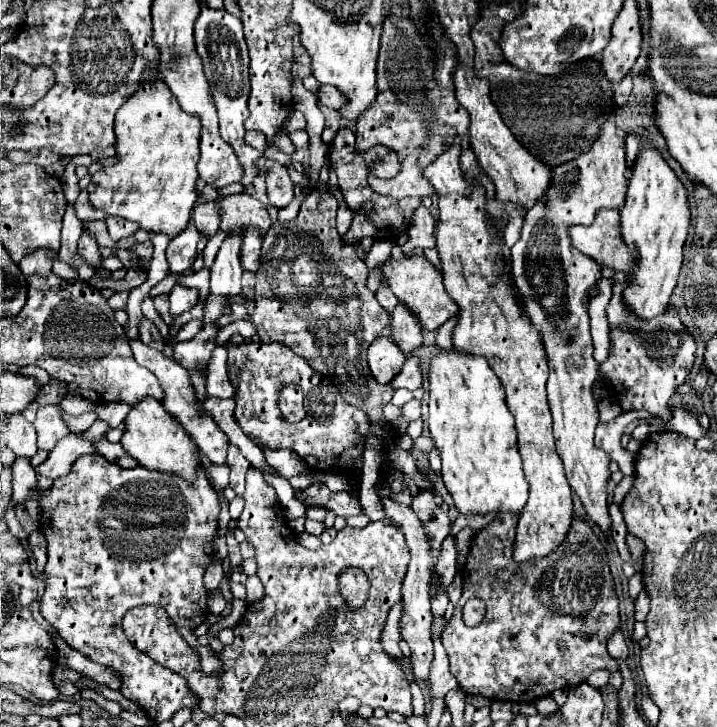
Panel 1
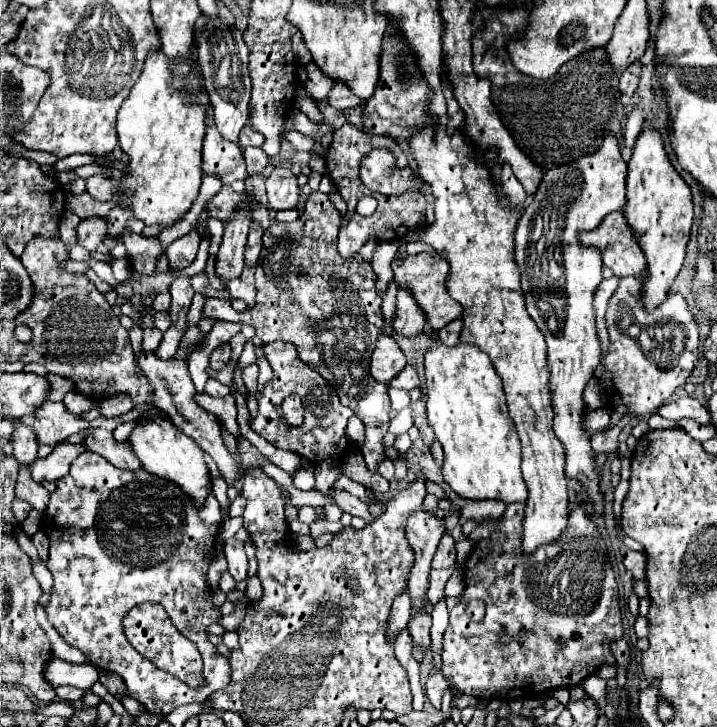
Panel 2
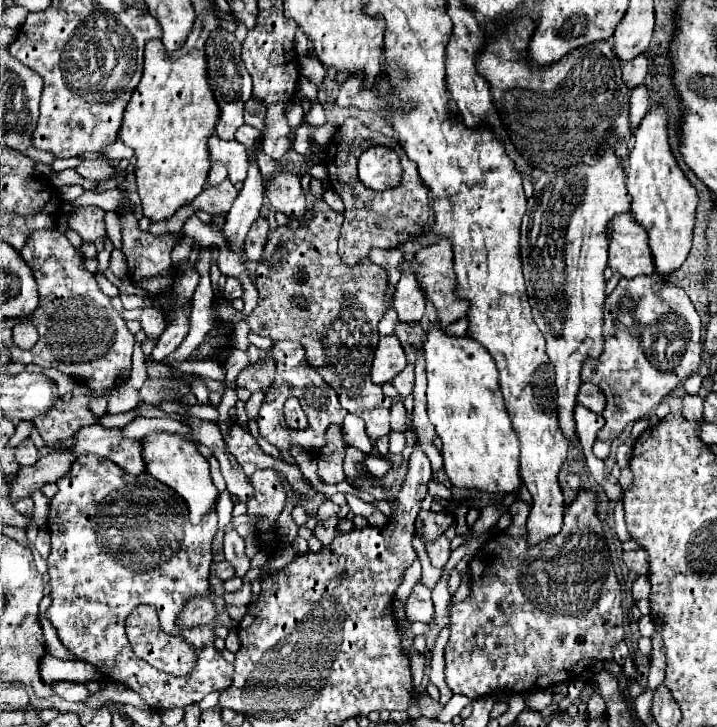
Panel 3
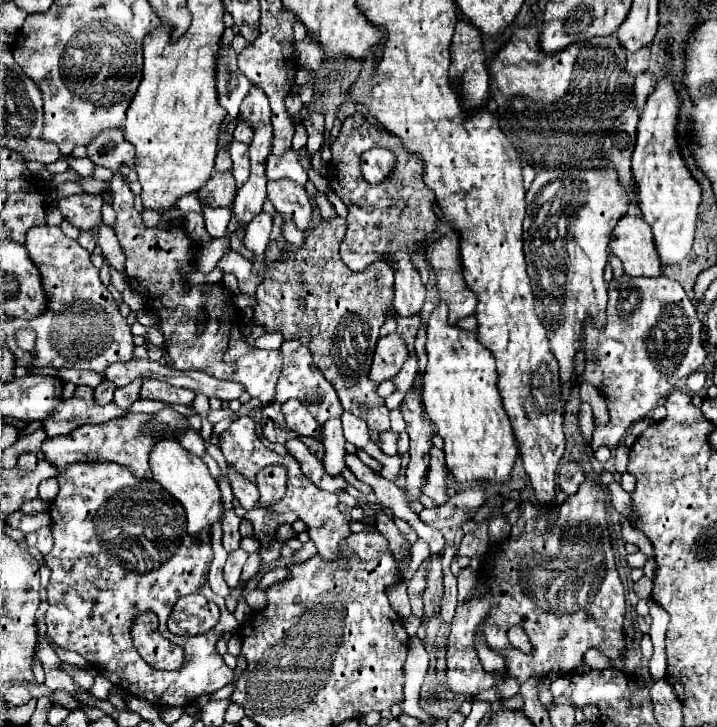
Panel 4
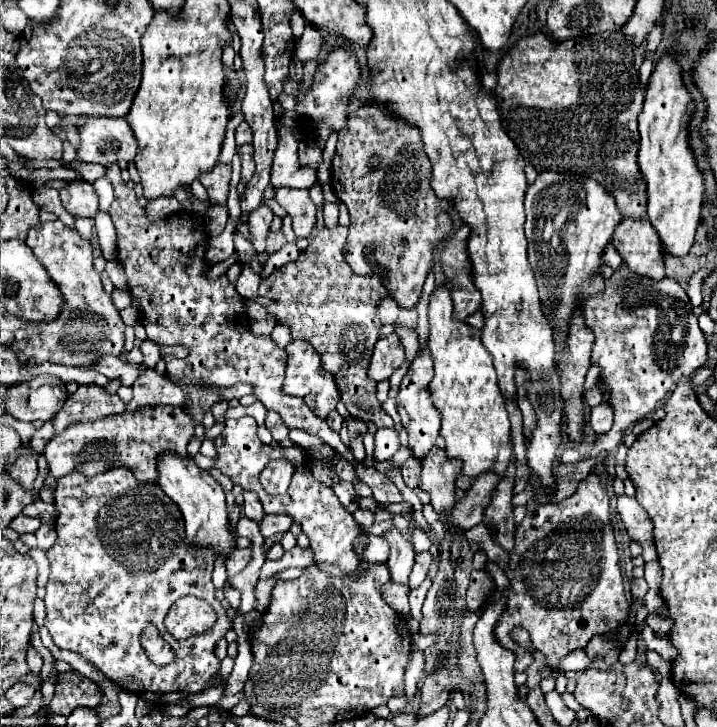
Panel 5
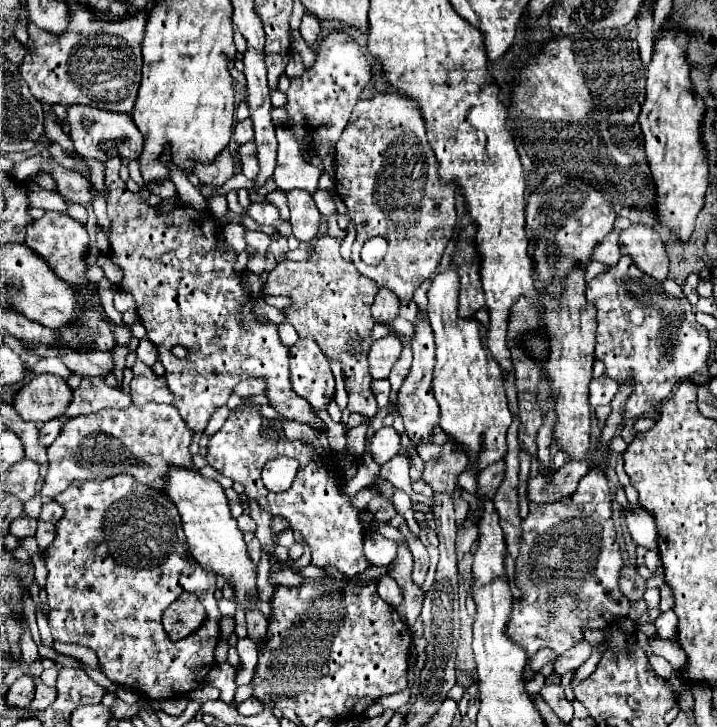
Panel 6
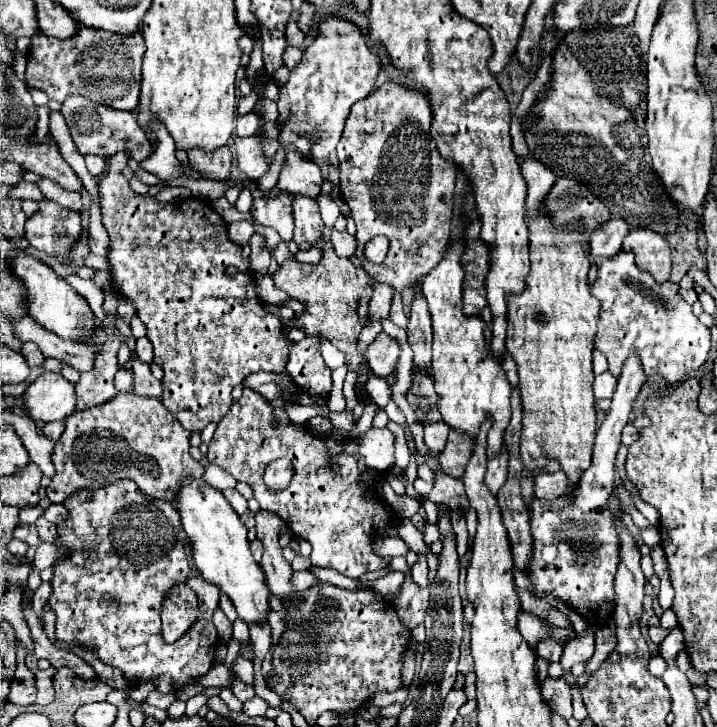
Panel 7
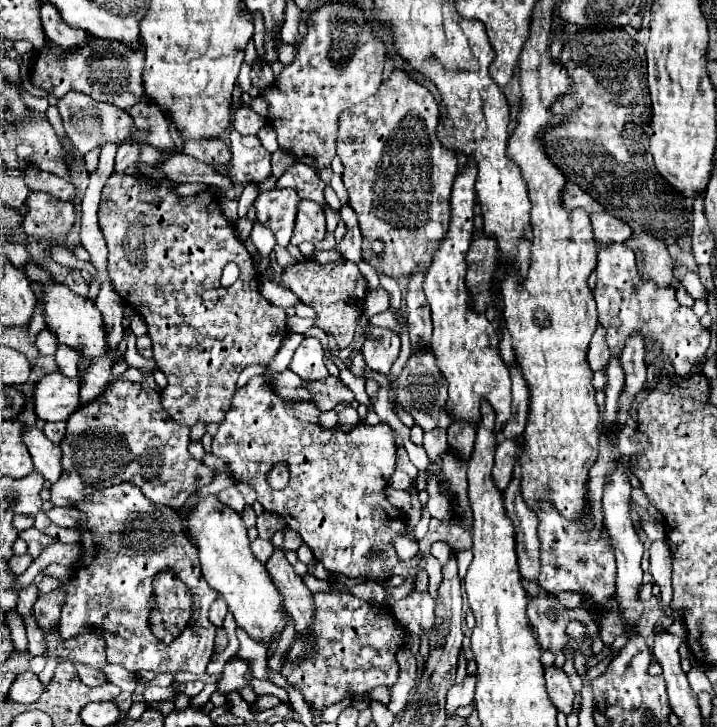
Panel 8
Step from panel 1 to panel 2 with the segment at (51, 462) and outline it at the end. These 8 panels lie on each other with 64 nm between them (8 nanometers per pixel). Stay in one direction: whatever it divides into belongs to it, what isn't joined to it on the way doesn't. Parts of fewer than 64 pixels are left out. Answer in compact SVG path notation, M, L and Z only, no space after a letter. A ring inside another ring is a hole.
M62 442L62 444L56 444L52 454L46 456L44 460L36 460L30 468L32 472L32 478L36 482L44 482L44 480L50 480L50 482L56 482L58 478L66 476L72 460L82 454L86 450L84 444L68 444L68 442Z

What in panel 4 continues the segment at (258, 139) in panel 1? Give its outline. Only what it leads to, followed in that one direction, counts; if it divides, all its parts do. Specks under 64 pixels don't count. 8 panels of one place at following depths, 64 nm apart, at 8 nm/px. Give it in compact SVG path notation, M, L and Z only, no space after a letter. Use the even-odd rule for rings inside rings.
M238 122L236 130L234 130L234 140L244 142L244 144L250 144L252 142L252 136L254 136L254 132L250 130L250 126L244 124L244 122Z

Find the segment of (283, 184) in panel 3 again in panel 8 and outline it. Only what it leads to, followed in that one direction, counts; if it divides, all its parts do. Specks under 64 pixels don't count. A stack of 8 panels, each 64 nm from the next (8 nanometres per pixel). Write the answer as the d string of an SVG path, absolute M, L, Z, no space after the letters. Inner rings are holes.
M300 200L292 244L294 246L298 246L300 242L320 244L324 236L326 236L326 220L324 220L322 206L312 200Z

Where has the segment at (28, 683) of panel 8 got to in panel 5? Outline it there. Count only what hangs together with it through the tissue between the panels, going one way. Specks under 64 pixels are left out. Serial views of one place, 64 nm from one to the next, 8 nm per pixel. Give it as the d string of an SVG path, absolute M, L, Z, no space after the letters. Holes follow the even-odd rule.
M16 682L12 688L8 688L6 700L8 700L14 708L20 708L20 706L24 706L24 704L28 704L28 702L32 700L34 692L36 692L36 690L34 690L30 684L26 684L26 682Z

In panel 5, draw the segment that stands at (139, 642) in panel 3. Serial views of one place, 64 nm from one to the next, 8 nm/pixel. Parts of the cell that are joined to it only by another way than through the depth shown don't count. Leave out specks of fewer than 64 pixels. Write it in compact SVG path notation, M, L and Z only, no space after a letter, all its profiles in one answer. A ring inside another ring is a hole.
M148 624L144 632L140 634L140 644L146 652L146 656L156 664L156 666L166 666L174 660L174 650L170 648L168 642L162 640L158 628L154 624Z

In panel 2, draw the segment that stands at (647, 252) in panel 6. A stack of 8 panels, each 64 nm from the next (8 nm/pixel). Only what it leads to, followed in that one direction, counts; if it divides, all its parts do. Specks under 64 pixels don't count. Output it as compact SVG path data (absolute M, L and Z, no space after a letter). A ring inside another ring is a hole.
M612 212L603 219L593 231L593 246L601 250L604 266L618 278L646 276L646 258L638 244L634 244L634 236L630 236L622 212Z

